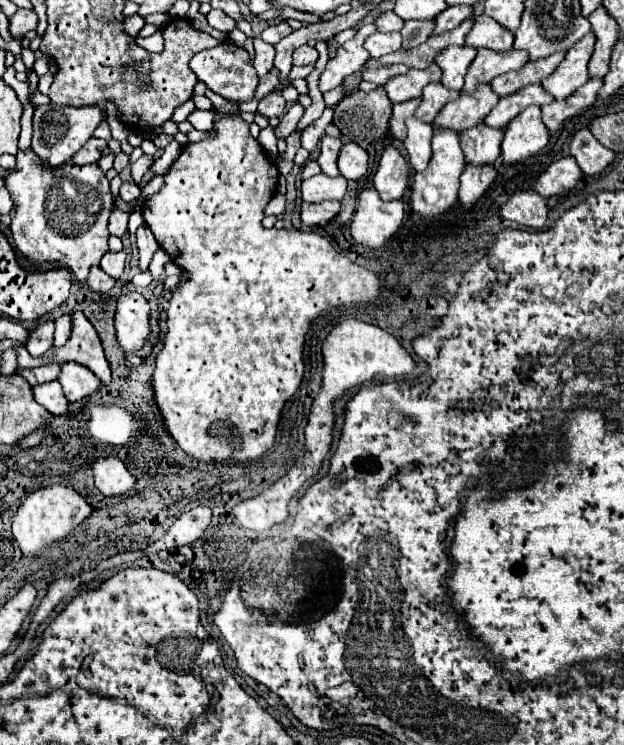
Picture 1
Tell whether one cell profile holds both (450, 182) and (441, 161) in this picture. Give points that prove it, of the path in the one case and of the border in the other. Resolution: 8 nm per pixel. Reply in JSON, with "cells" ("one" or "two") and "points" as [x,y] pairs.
{"cells":"one","points":[[451,171]]}

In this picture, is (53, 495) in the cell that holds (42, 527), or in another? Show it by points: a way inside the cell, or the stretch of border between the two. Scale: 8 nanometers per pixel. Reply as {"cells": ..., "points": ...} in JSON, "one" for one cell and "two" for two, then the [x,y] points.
{"cells":"one","points":[[55,513]]}

